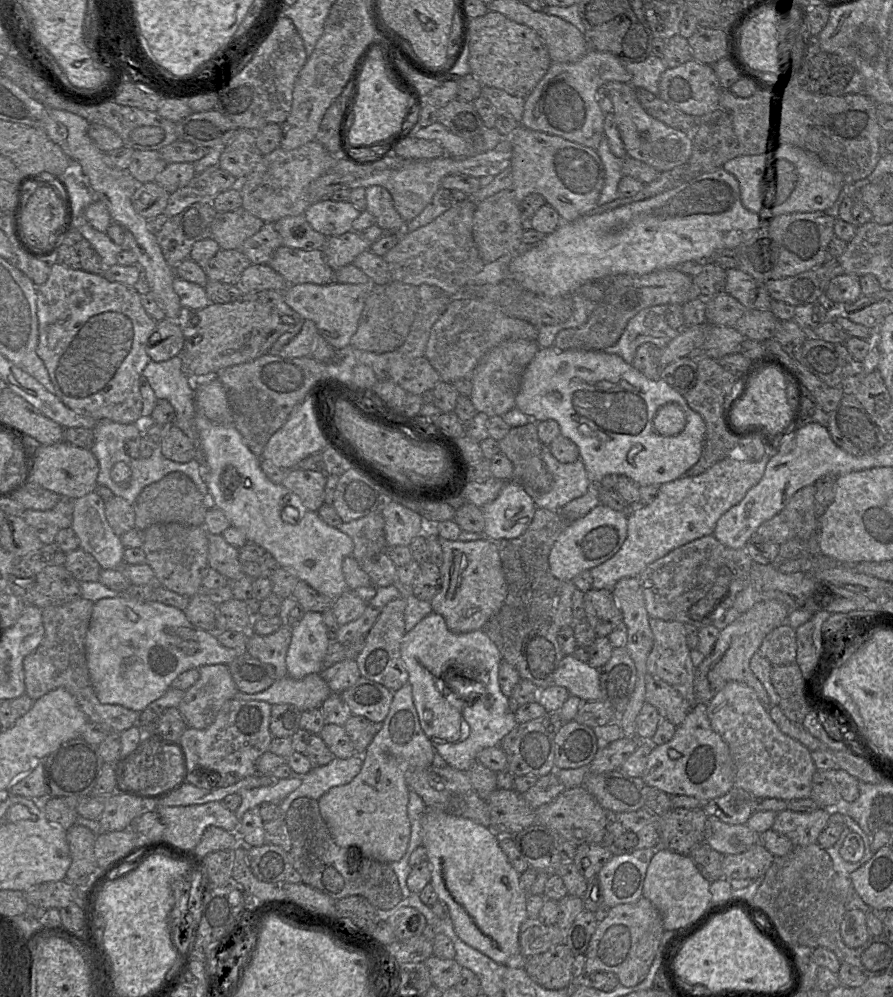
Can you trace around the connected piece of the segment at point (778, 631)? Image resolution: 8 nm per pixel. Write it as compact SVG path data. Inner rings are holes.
M786 623L772 630L764 638L758 652L772 666L778 666L795 663L796 650L796 631Z

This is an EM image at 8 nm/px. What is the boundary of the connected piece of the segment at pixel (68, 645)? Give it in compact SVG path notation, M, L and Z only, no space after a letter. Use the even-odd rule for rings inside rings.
M80 597L63 605L41 608L44 636L37 648L23 660L25 693L33 700L37 700L51 690L63 687L75 697L88 721L106 725L112 732L121 733L138 724L139 712L121 705L102 704L95 694L85 650L93 606L92 601Z

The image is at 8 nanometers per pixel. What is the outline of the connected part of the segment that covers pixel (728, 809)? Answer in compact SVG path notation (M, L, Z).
M734 786L725 795L703 803L708 815L714 815L727 824L746 824L755 811L755 798L742 788Z

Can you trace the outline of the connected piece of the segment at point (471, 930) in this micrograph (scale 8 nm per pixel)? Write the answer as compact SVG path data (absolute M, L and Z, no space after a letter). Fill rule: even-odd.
M427 809L421 824L422 846L431 866L431 882L438 901L445 904L457 936L468 946L478 950L498 964L517 962L520 958L519 931L528 919L528 895L520 884L520 875L499 847L499 836L489 827L470 819Z

